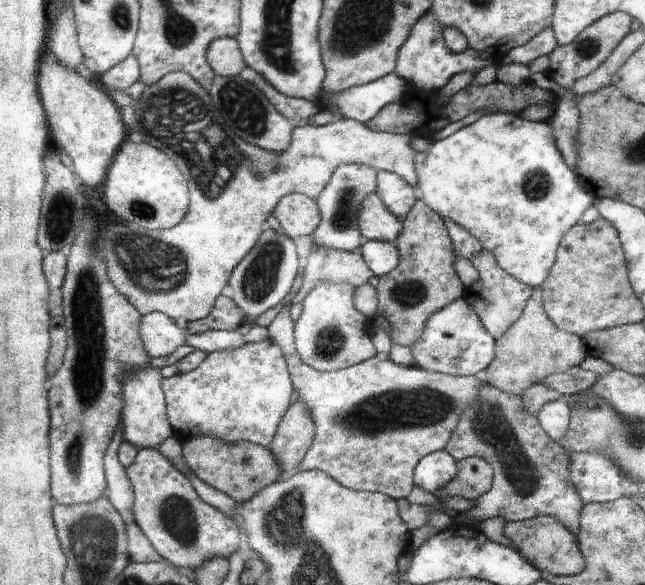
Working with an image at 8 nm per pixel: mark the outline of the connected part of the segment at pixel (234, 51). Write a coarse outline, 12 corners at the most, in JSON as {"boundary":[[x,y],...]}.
{"boundary":[[219,39],[208,62],[220,77],[239,75],[247,64],[238,41]]}

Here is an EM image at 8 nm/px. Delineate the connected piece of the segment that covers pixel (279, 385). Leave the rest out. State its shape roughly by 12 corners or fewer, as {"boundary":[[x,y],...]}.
{"boundary":[[270,338],[161,382],[176,438],[267,449],[294,382]]}

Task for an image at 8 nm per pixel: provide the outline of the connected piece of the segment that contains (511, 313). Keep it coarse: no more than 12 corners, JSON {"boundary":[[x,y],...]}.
{"boundary":[[484,248],[463,298],[498,341],[521,318],[534,288]]}

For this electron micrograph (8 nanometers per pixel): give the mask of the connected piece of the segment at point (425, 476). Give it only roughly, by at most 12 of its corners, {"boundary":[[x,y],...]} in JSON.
{"boundary":[[442,448],[413,470],[414,486],[435,494],[456,476],[457,461]]}

